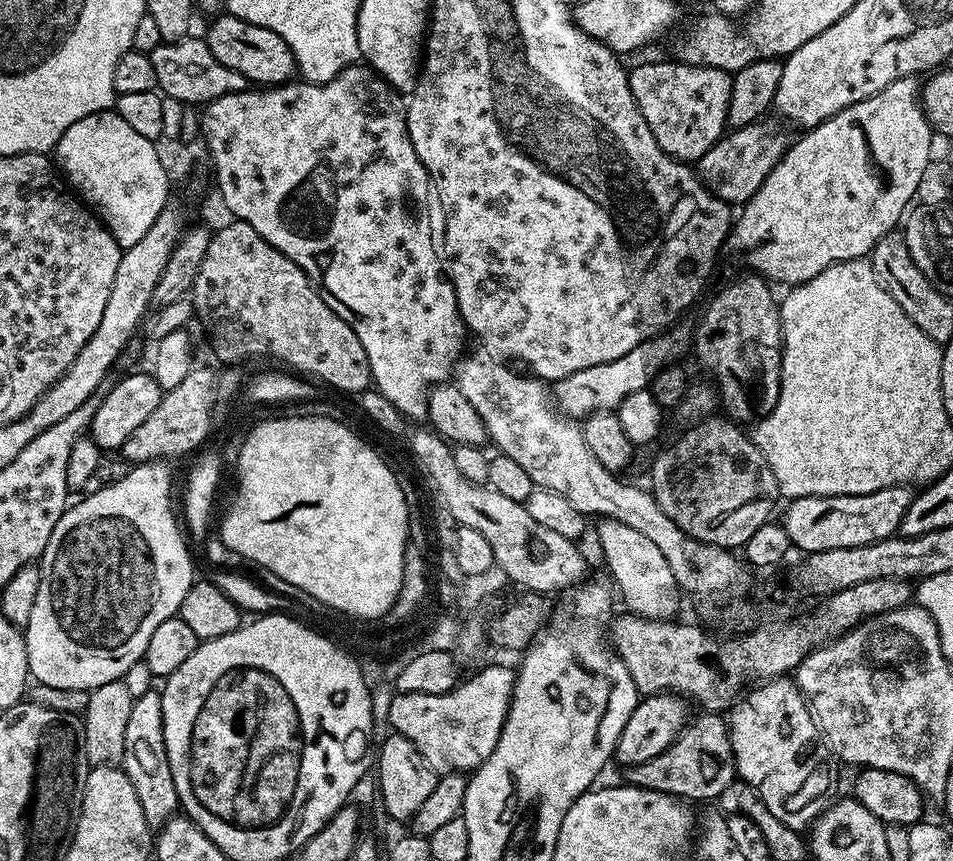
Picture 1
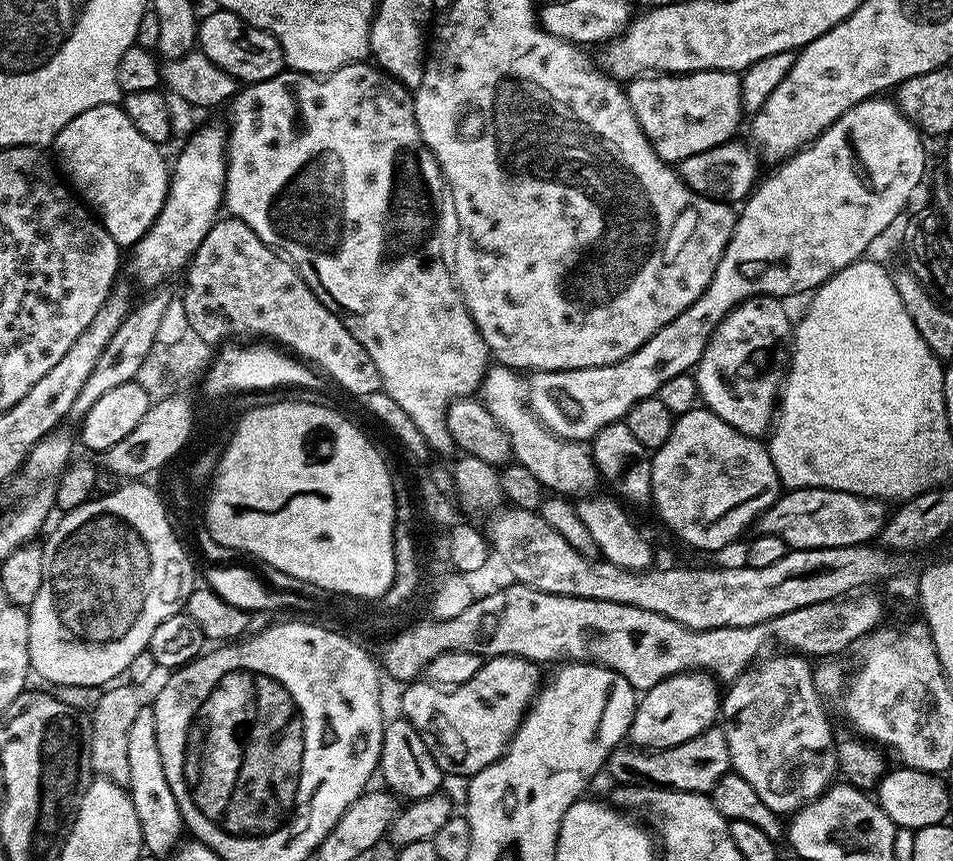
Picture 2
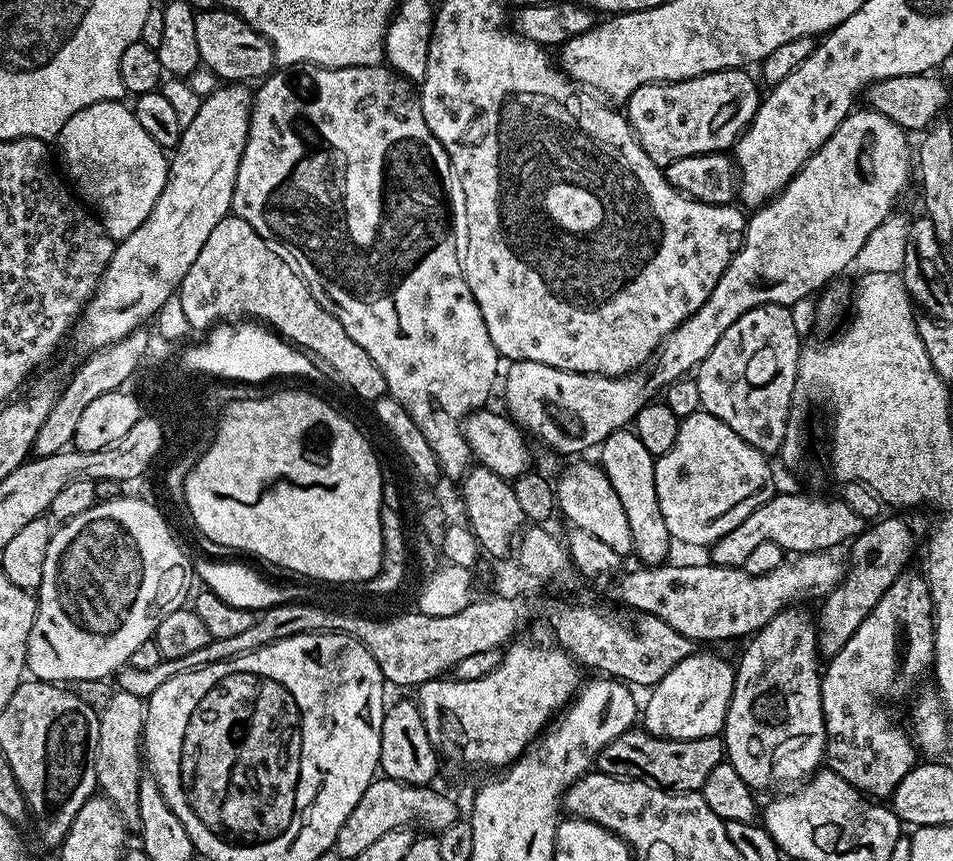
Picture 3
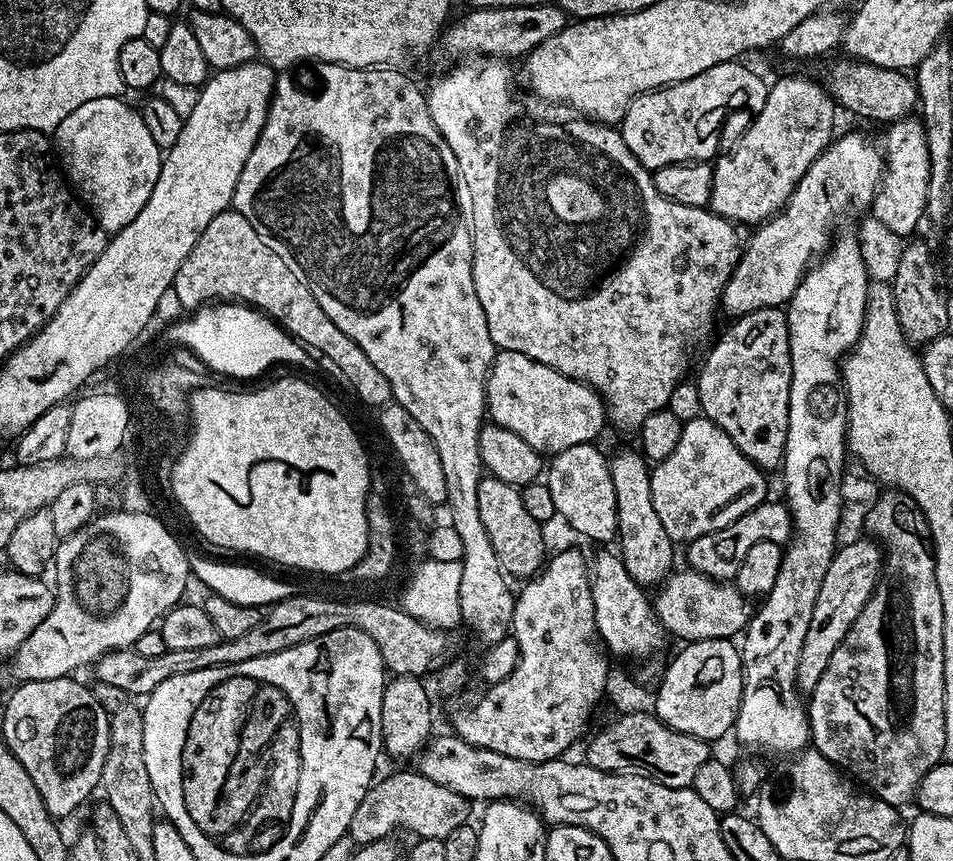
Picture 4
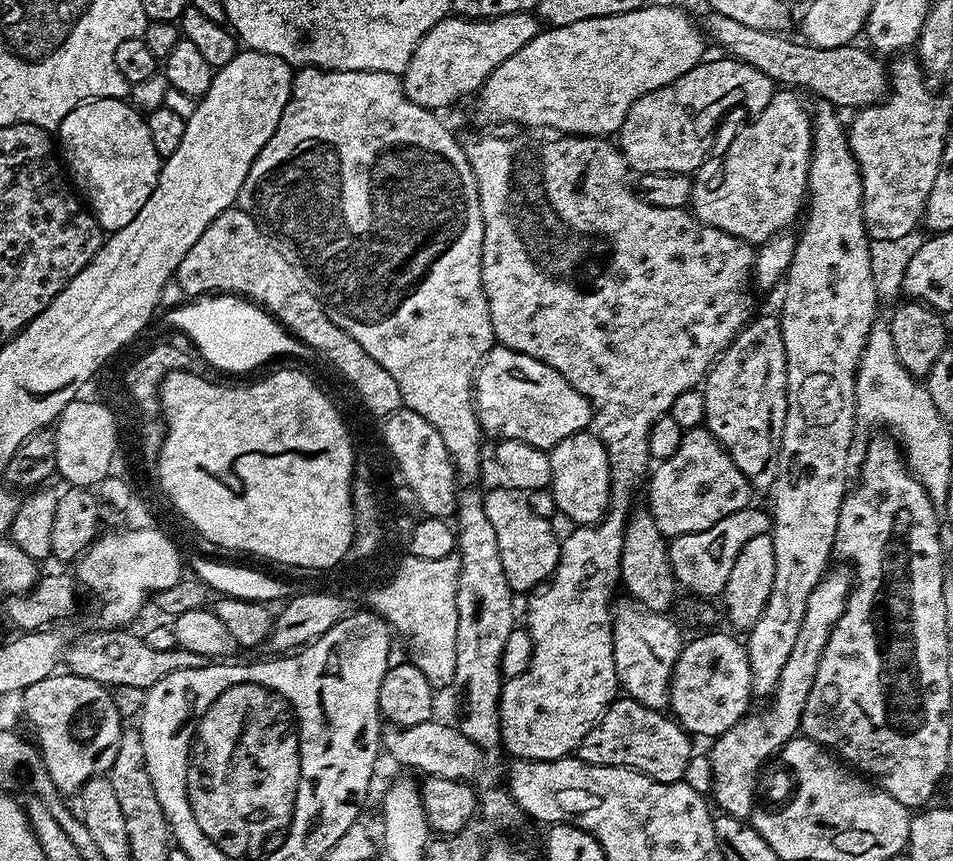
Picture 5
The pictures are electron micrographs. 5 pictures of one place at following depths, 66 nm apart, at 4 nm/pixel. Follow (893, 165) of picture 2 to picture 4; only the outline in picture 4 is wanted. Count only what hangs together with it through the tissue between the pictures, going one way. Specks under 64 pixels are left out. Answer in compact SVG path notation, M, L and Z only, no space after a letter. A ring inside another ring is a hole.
M860 132L837 135L806 174L802 174L782 211L759 225L749 240L747 237L736 269L724 288L723 311L739 318L759 308L787 305L813 261L827 253L836 219L851 204L871 209L884 175L885 159L877 141L875 144ZM503 350L497 351L496 360L488 371L486 412L491 423L518 434L522 442L530 442L530 446L534 446L534 450L541 454L555 454L570 446L591 444L606 425L606 405L587 384L572 380L542 362L534 362L526 358L526 354Z

